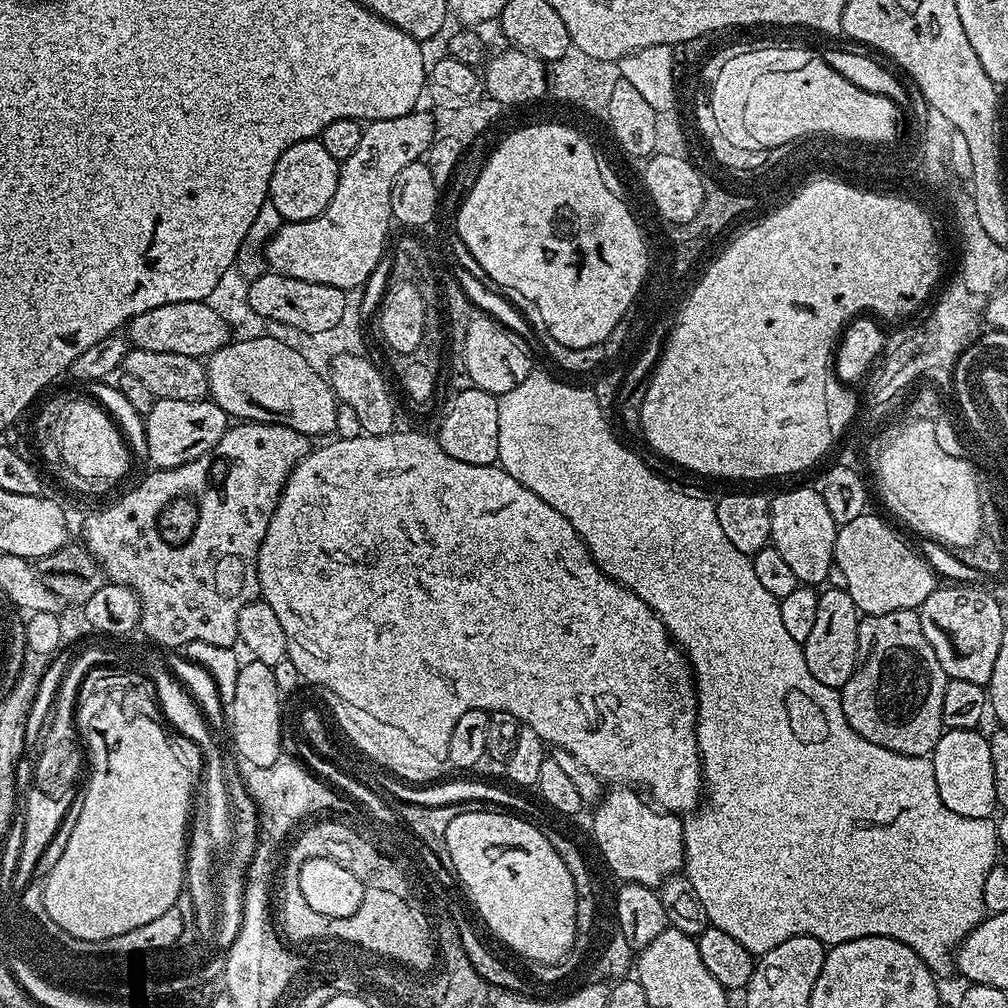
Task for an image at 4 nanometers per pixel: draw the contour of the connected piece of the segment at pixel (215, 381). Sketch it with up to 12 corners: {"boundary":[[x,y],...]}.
{"boundary":[[275,338],[206,360],[230,418],[315,438],[336,431],[332,385]]}

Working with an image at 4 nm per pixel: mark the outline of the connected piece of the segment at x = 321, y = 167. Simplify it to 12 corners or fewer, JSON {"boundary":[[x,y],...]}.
{"boundary":[[320,139],[278,158],[268,200],[285,221],[328,209],[340,164]]}

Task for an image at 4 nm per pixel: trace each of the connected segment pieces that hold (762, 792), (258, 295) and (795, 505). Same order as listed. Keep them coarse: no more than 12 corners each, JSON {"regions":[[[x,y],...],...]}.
{"regions":[[[591,387],[498,461],[696,682],[684,867],[753,957],[889,936],[933,976],[996,825],[853,732],[715,503]],[[264,270],[255,313],[308,332],[342,321],[348,292]],[[815,488],[771,497],[771,547],[804,586],[836,558],[838,525]]]}

